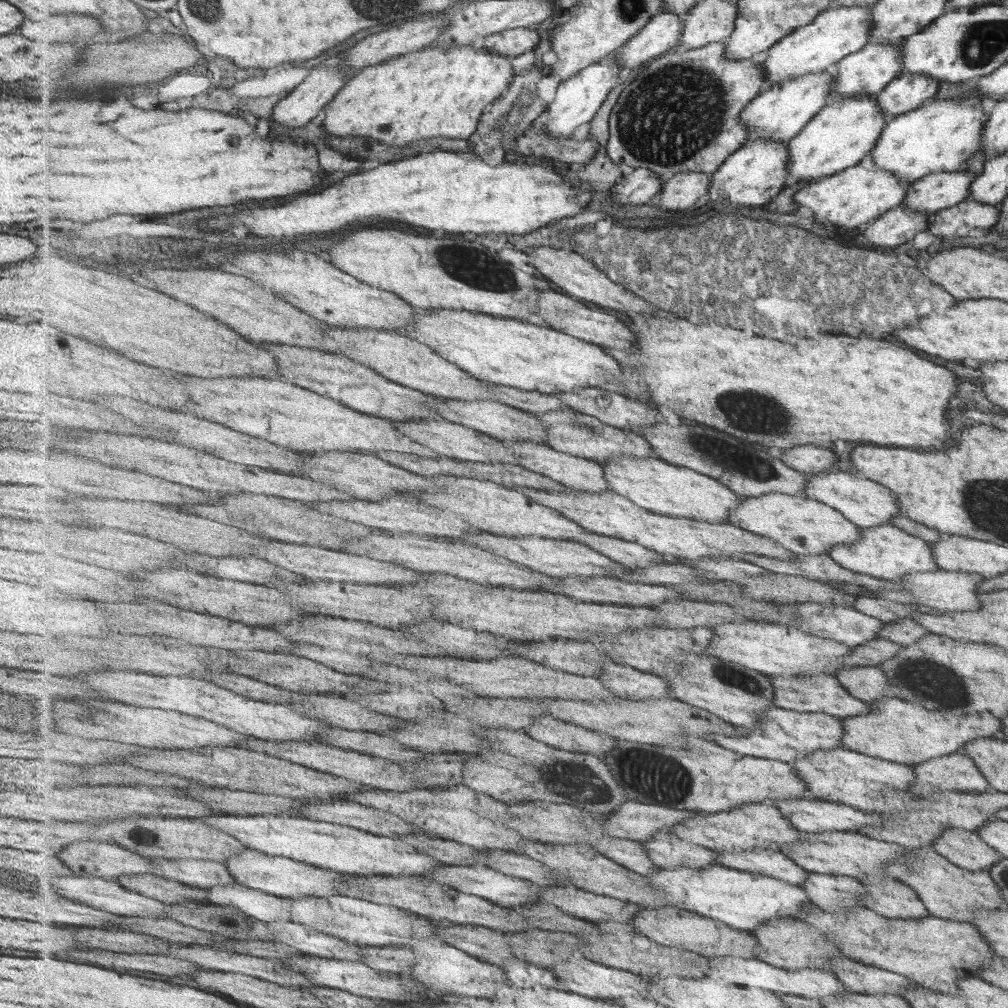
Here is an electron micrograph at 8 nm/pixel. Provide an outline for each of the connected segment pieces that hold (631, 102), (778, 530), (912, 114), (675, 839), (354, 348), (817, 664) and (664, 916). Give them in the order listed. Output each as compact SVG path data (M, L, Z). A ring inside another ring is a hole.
M726 42L712 43L703 48L695 48L693 50L680 50L679 52L667 52L660 59L654 59L648 65L644 66L645 70L641 72L641 76L629 86L625 88L617 105L613 108L610 118L610 141L608 144L608 155L611 160L618 164L626 164L631 167L646 167L657 174L660 174L665 181L669 181L676 174L683 172L705 172L711 176L716 173L720 166L724 164L728 158L737 152L743 145L747 143L750 138L748 126L740 120L740 116L748 109L748 106L759 96L761 92L761 84L766 79L764 74L764 67L759 63L753 63L749 59L733 60L726 58L724 54L727 52Z
M770 493L761 497L744 498L737 509L731 511L727 523L772 538L792 552L801 555L829 554L834 546L853 544L862 537L863 530L849 522L839 510L803 495Z
M977 98L926 100L917 109L888 119L872 150L874 164L895 174L905 187L926 174L958 170L979 148L990 106L979 103Z
M660 830L651 840L641 844L658 867L675 870L687 866L701 870L710 864L718 864L716 851L688 842L673 832Z
M332 327L330 330L324 330L324 334L330 341L335 340L334 343L339 344L338 350L341 350L340 354L353 359L355 362L363 363L369 368L374 368L385 378L402 384L403 386L445 399L493 400L493 398L496 398L495 395L488 393L488 386L490 386L490 383L479 380L475 375L463 370L459 365L456 365L454 362L447 360L444 356L441 356L433 347L430 347L425 343L419 345L419 342L413 340L411 337L405 337L402 332L398 330Z
M749 618L742 622L723 623L713 626L716 637L705 650L706 656L715 656L726 663L745 665L767 676L803 675L816 672L828 672L837 675L841 669L848 668L842 658L845 658L852 647L826 639L799 628L777 623L755 621Z
M679 906L658 907L655 909L644 907L631 922L631 926L651 942L665 947L677 947L690 950L703 957L740 957L755 959L757 938L750 931L741 931L727 926L720 920L703 916Z

